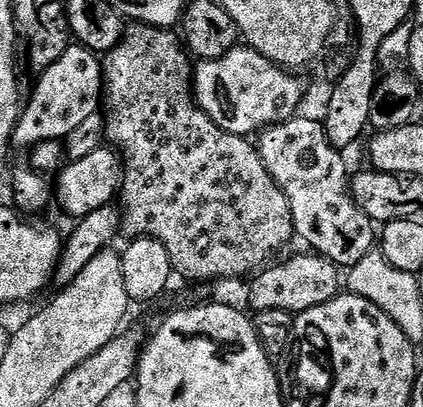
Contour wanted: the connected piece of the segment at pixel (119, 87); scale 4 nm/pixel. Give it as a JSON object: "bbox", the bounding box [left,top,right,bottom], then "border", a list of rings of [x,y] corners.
{"bbox":[102,22,294,280],"border":[[[139,22],[133,23],[130,27],[123,33],[123,36],[118,41],[116,48],[110,49],[108,53],[103,57],[102,63],[104,65],[104,91],[103,95],[106,97],[106,108],[108,104],[108,112],[106,111],[106,140],[109,145],[115,146],[118,149],[119,155],[122,157],[122,179],[120,181],[120,191],[118,193],[118,204],[122,209],[122,228],[126,233],[129,232],[129,237],[139,238],[141,236],[149,236],[151,240],[157,240],[162,242],[162,246],[166,246],[166,254],[170,254],[170,262],[172,263],[173,273],[177,277],[185,276],[188,280],[232,280],[235,276],[245,276],[245,278],[251,277],[253,273],[257,270],[263,269],[265,265],[273,259],[271,258],[275,252],[280,252],[288,243],[293,242],[294,233],[292,226],[290,203],[287,202],[286,194],[280,189],[271,177],[270,172],[267,170],[266,166],[263,164],[263,160],[260,157],[257,145],[253,143],[251,139],[245,138],[243,136],[235,136],[230,134],[226,130],[222,130],[217,124],[212,121],[211,118],[207,116],[206,113],[201,110],[199,106],[196,105],[196,98],[192,90],[192,78],[194,75],[194,64],[190,59],[190,53],[182,43],[181,37],[179,35],[175,36],[175,31],[166,28],[155,28],[152,24],[141,24]]]}

